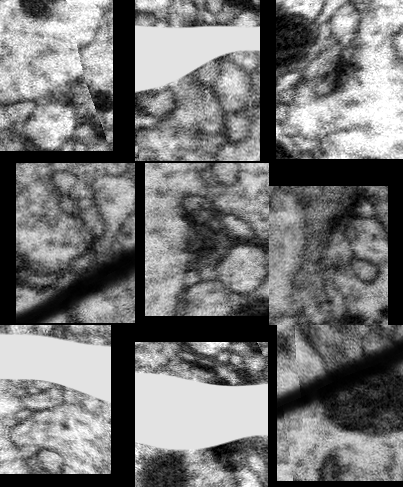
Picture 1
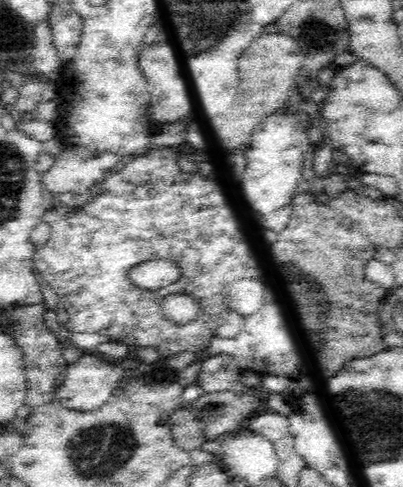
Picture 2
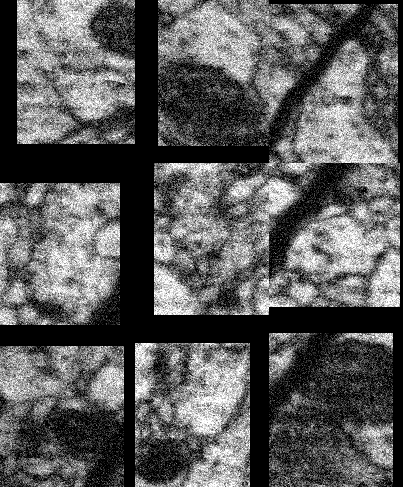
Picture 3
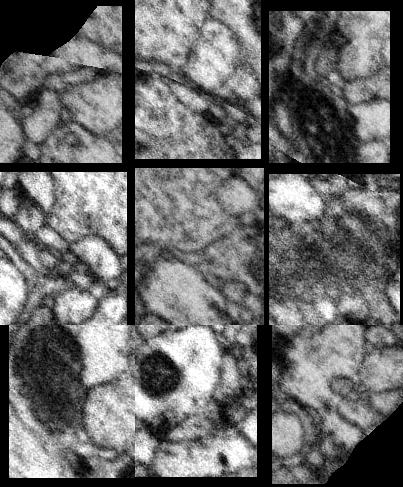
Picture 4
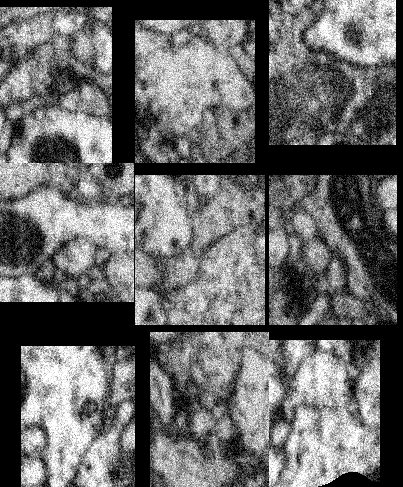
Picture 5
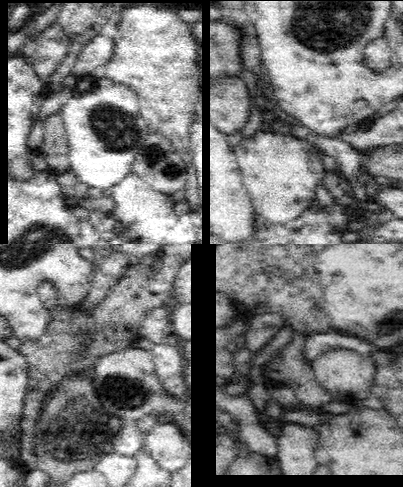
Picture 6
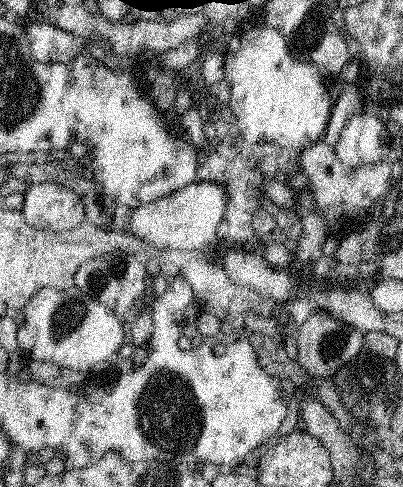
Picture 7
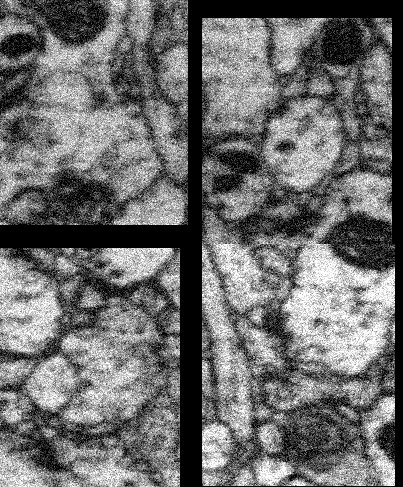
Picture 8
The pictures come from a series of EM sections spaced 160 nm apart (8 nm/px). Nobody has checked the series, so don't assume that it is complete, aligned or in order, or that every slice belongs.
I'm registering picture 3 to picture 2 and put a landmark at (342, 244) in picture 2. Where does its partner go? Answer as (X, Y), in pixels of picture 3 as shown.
(217, 222)

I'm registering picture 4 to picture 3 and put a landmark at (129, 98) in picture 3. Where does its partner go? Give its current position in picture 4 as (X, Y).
(240, 89)

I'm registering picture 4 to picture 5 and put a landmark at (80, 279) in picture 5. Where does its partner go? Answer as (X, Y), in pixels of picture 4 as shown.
(53, 297)

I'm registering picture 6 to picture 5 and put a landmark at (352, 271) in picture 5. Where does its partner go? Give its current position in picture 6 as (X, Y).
(235, 387)

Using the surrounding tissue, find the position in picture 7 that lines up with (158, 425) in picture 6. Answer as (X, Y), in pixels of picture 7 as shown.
(375, 305)

